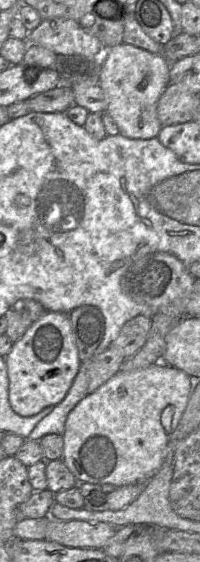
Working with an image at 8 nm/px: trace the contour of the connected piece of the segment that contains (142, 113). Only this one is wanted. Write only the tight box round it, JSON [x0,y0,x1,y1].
[98,43,170,139]

